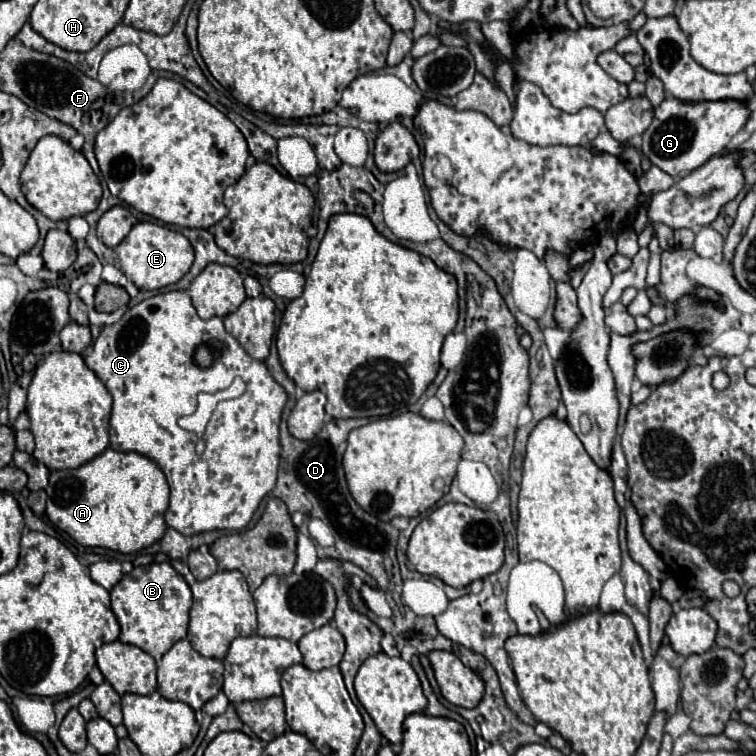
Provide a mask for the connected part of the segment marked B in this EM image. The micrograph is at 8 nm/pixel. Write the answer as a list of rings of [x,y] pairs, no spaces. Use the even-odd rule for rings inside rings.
[[[169,563],[135,567],[121,579],[121,583],[117,583],[117,587],[111,589],[111,607],[121,625],[119,639],[123,643],[141,647],[157,661],[165,651],[171,649],[173,643],[185,639],[187,623],[191,621],[191,605],[193,597],[190,586]]]

